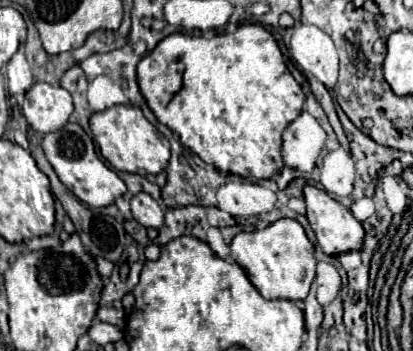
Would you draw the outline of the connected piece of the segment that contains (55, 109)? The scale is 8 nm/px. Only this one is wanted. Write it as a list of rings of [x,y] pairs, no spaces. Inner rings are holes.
[[[36,82],[24,98],[22,112],[28,124],[40,132],[60,130],[72,114],[72,96],[62,86],[50,86],[46,82]]]

